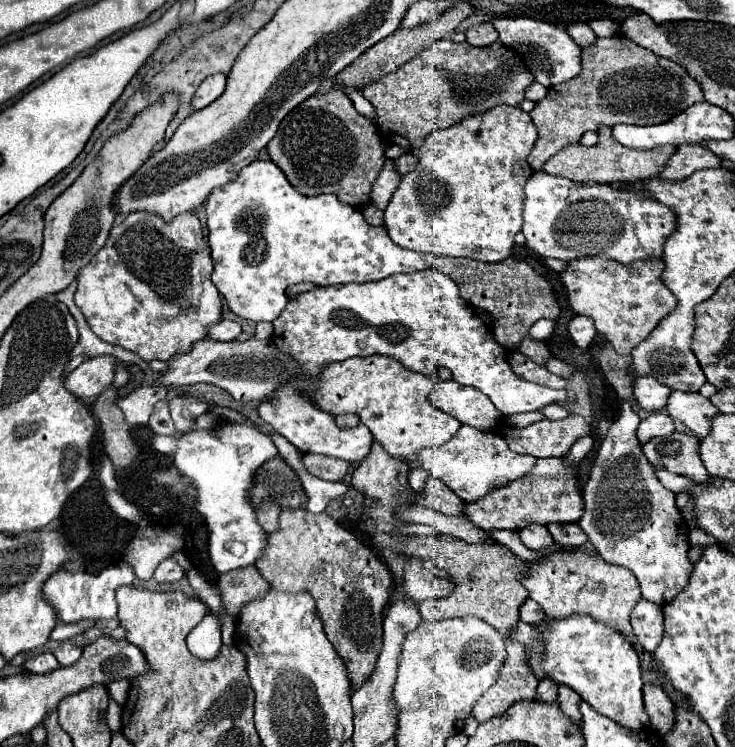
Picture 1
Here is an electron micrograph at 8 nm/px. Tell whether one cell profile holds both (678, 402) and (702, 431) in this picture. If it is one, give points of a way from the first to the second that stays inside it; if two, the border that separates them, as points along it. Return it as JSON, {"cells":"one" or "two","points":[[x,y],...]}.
{"cells":"one","points":[[689,417]]}

